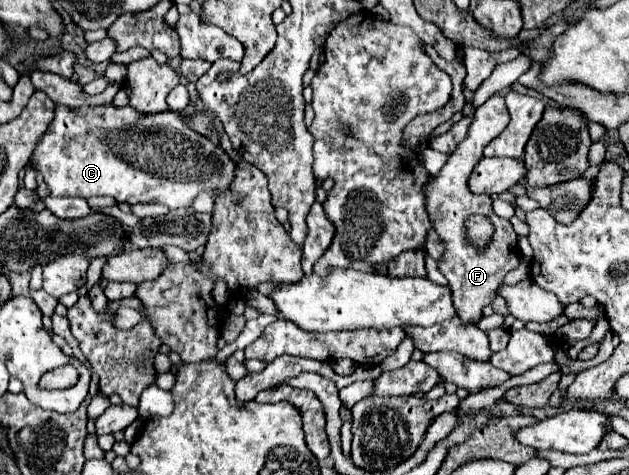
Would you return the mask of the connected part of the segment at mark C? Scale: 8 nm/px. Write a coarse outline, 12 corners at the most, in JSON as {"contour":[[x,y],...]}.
{"contour":[[56,106],[50,196],[190,206],[236,164],[178,112]]}

